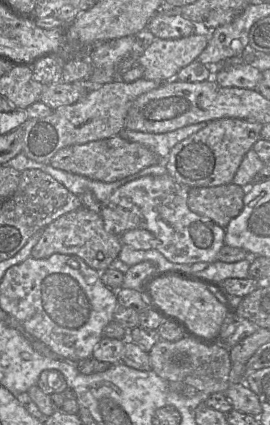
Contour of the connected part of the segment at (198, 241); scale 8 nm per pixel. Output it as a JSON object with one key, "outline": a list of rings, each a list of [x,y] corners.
{"outline":[[[168,174],[140,177],[120,186],[105,202],[101,202],[101,217],[106,229],[117,236],[133,229],[144,229],[151,232],[157,239],[155,249],[170,262],[178,264],[207,262],[210,264],[217,261],[217,255],[224,245],[225,228],[188,208],[187,199],[190,188],[188,185],[177,182]]]}

